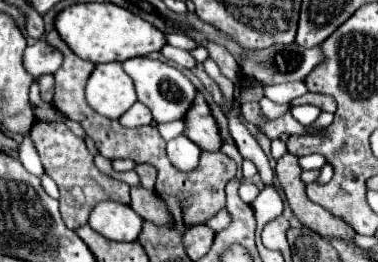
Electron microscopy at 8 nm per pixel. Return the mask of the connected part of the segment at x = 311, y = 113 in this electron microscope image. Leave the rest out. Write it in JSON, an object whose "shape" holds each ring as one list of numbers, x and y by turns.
{"shape":[[299,105,299,107,293,107,291,109,291,115,299,123,303,123,303,125,311,125,311,123,315,123,319,119,321,111,317,107,313,107,313,105]]}

